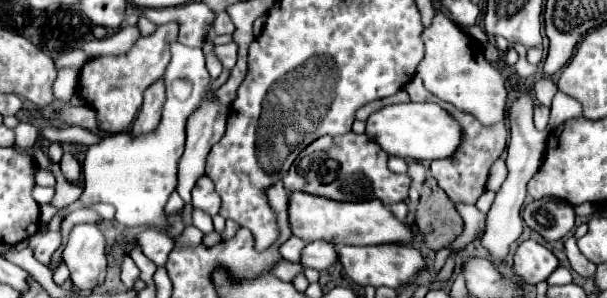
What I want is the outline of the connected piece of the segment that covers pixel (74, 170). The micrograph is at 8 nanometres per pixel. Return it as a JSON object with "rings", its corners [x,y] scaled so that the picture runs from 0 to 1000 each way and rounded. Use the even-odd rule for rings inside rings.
{"rings":[[[104,513],[104,534],[100,534],[100,574],[107,587],[110,607],[117,614],[130,614],[130,594],[133,594],[133,560],[127,547],[127,534],[117,520],[117,513]]]}

